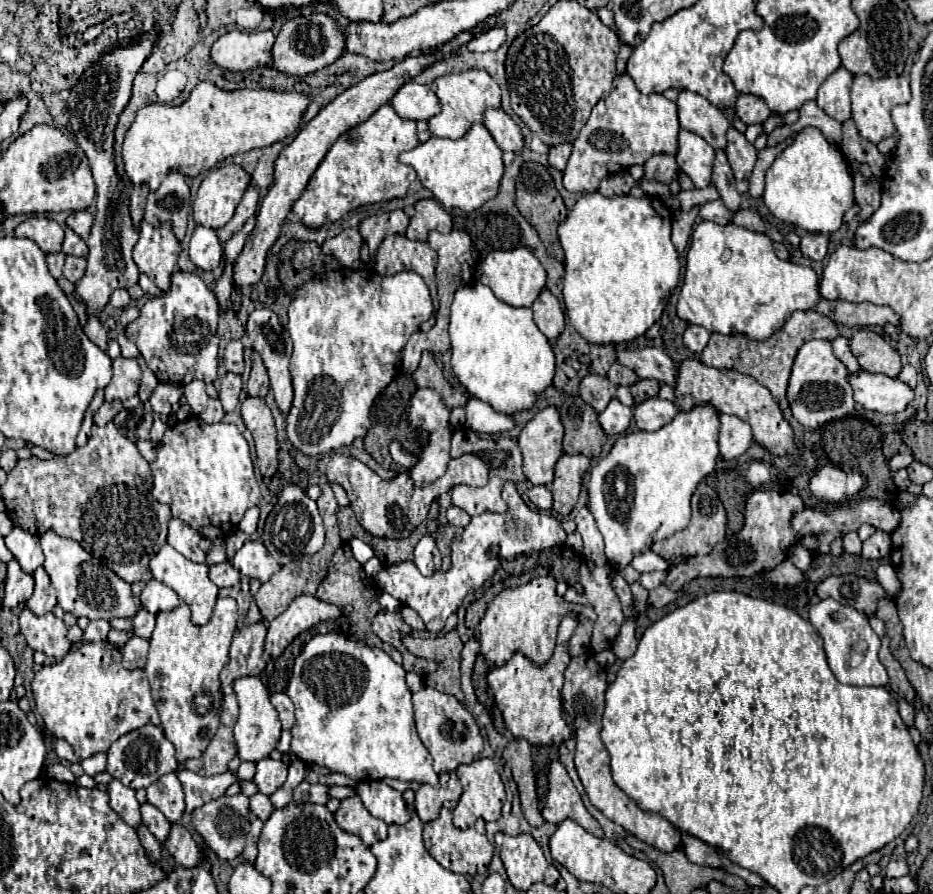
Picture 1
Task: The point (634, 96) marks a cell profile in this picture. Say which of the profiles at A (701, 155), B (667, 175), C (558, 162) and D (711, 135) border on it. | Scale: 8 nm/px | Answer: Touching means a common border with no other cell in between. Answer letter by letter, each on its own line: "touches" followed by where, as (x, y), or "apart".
A: touches (677, 140)
B: touches (657, 153)
C: touches (568, 157)
D: touches (677, 114)

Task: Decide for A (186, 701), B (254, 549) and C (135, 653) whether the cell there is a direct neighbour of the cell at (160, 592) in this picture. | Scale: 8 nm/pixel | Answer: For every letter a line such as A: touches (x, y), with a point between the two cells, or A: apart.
A: touches (170, 611)
B: apart
C: apart

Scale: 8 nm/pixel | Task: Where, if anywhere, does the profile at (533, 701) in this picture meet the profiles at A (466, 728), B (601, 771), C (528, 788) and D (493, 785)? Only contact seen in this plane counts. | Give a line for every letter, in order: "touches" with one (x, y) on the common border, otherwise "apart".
A: apart
B: touches (562, 684)
C: touches (523, 738)
D: apart

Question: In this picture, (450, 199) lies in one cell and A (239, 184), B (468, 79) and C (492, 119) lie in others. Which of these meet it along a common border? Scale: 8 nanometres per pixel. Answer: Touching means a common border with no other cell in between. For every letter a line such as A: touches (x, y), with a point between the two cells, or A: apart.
A: apart
B: touches (457, 137)
C: touches (491, 136)

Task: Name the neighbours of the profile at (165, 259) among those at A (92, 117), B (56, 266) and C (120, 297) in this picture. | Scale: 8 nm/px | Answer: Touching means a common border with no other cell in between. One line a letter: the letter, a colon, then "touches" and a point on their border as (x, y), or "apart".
A: touches (132, 252)
B: apart
C: apart

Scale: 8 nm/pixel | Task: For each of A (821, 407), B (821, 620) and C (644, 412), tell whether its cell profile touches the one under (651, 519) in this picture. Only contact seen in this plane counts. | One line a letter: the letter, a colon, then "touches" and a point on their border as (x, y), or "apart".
A: apart
B: apart
C: touches (662, 426)

